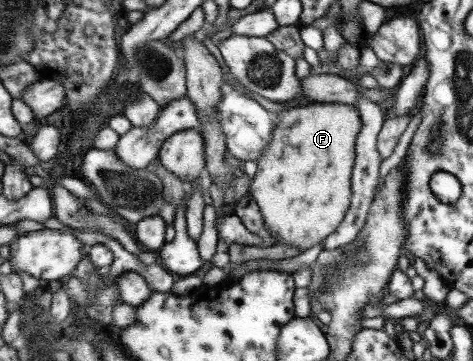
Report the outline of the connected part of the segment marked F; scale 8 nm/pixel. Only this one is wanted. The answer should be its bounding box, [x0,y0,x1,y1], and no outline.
[251,102,362,251]

